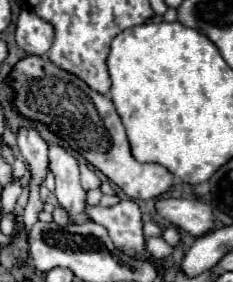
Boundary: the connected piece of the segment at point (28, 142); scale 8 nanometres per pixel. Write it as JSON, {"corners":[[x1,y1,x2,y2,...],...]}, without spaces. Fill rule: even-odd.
{"corners":[[20,129,18,133,18,151,24,157,30,171,30,199,24,209,24,227,32,227,38,221,38,211,42,209,40,185,48,175,48,145,34,129]]}

